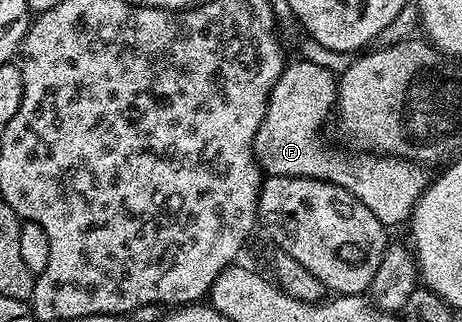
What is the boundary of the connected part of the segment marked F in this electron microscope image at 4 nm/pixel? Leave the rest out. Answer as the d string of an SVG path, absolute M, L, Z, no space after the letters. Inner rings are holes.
M294 59L285 66L284 71L279 75L278 81L275 82L274 89L271 90L271 95L268 98L266 116L264 116L262 125L258 127L258 131L255 134L254 145L252 146L252 151L255 153L256 162L261 167L261 170L267 175L274 176L306 176L308 178L314 178L318 180L326 180L328 183L336 184L339 187L346 189L351 193L352 196L358 197L366 209L370 209L370 213L374 213L374 217L378 217L378 221L382 221L385 228L393 229L399 223L404 222L404 224L411 218L412 209L414 205L420 200L420 194L428 188L430 182L430 174L428 175L429 168L422 163L413 163L410 159L400 159L396 155L381 155L379 153L342 153L336 149L323 149L320 146L320 131L322 129L322 123L325 121L327 115L331 114L336 101L336 84L337 80L335 74L330 72L324 66L316 65L314 62L306 62L301 59Z

